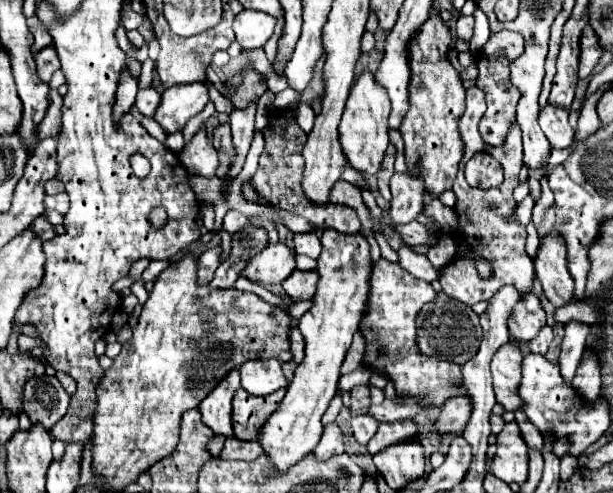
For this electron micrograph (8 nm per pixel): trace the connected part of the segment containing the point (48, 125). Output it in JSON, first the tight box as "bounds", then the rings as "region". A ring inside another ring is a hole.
{"bounds":[37,91,61,139],"region":[[[51,91],[51,105],[37,135],[39,139],[45,139],[47,135],[59,135],[59,133],[61,133],[61,95],[57,91]]]}

